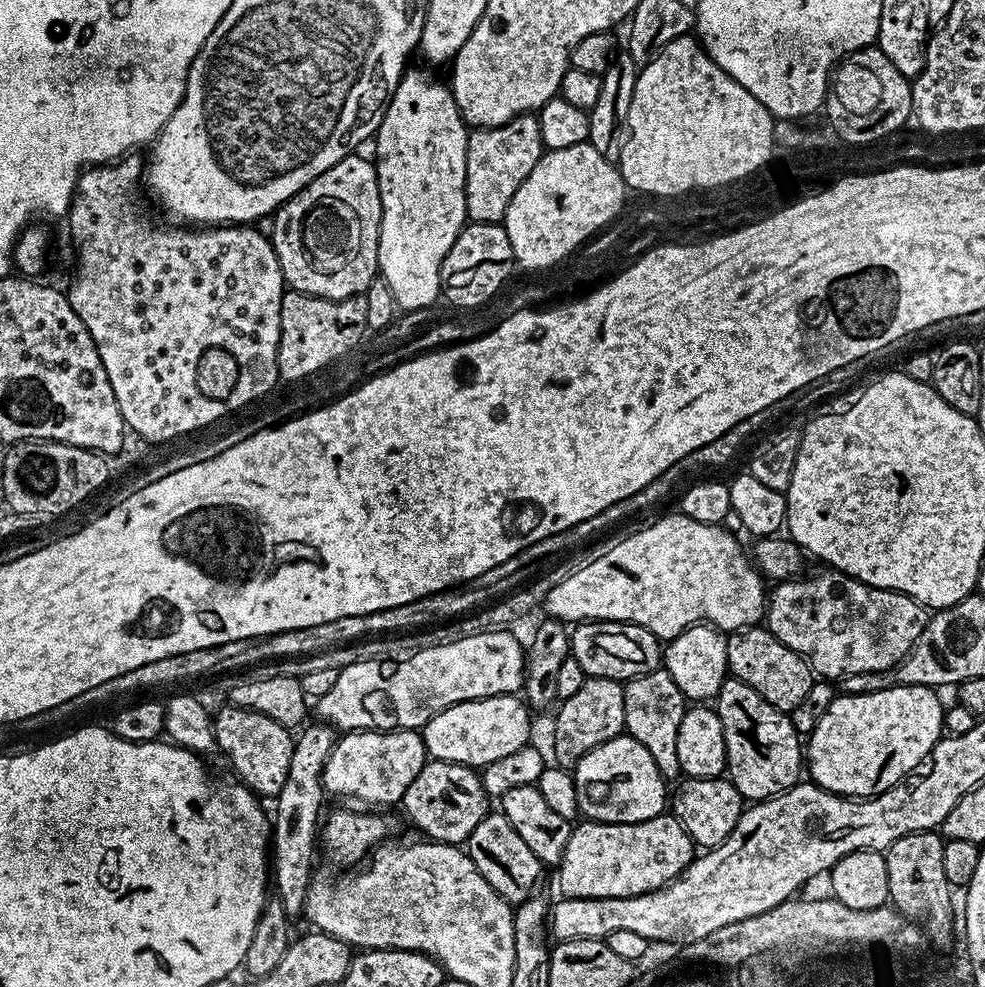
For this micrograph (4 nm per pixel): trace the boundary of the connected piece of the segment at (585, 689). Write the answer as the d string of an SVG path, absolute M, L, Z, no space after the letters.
M587 677L582 682L582 686L570 698L563 700L555 712L556 725L552 728L552 756L556 760L553 761L559 767L572 770L582 757L590 754L590 750L610 742L625 731L624 684L610 678Z

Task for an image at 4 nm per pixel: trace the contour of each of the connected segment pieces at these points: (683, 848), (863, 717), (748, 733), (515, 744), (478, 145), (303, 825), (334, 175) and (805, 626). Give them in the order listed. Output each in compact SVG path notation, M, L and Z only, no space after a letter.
M671 814L633 824L603 824L600 820L590 819L580 823L573 827L570 842L566 842L566 850L558 865L561 893L570 898L626 898L653 892L681 876L694 859L691 838Z
M895 684L892 688L886 690L878 690L870 694L858 694L857 696L837 695L834 702L830 702L830 710L822 717L822 722L818 722L818 726L814 726L811 736L806 740L806 772L810 775L811 783L817 784L819 788L825 788L828 792L834 792L838 796L846 796L849 798L867 798L869 796L877 796L886 790L890 790L903 780L909 772L913 772L921 762L930 754L930 750L942 738L944 732L944 714L945 705L940 705L937 689L927 688L927 686L906 686L905 684Z
M735 678L722 682L714 707L726 738L726 776L745 801L769 800L801 783L802 737L794 730L789 713L779 712L758 690L750 690L746 682Z
M516 694L458 702L434 714L434 718L424 725L425 753L434 760L483 769L484 765L498 758L506 758L506 754L514 754L514 750L525 748L529 743L528 735L532 732L532 720L528 715L530 709L527 703Z
M532 114L515 116L502 126L469 131L468 145L466 146L466 182L464 183L467 219L473 224L478 222L501 223L510 206L510 198L514 198L514 190L518 190L518 186L522 186L522 182L526 182L530 170L534 170L534 166L538 166L540 157L544 155L545 151L542 130L538 130L536 116Z
M323 722L315 723L303 727L293 741L295 748L290 758L289 773L285 785L275 797L276 812L272 814L272 880L283 910L292 922L303 917L305 898L313 875L314 842L318 840L322 816L320 810L323 800L326 800L323 789L325 762L338 739L337 729Z
M345 154L336 163L329 164L324 172L318 174L318 178L307 181L304 187L288 197L286 203L275 209L274 234L271 238L272 249L276 251L278 262L282 266L285 285L293 292L300 292L303 296L317 296L327 300L345 300L351 296L361 295L370 286L372 280L377 279L380 263L378 262L378 242L380 241L380 223L382 222L382 198L380 197L380 183L376 173L376 165L361 154Z
M823 571L817 576L805 574L795 580L779 581L773 592L771 589L766 604L768 631L803 656L820 678L881 672L899 664L928 625L929 613L924 605L889 588L871 588L843 572Z

